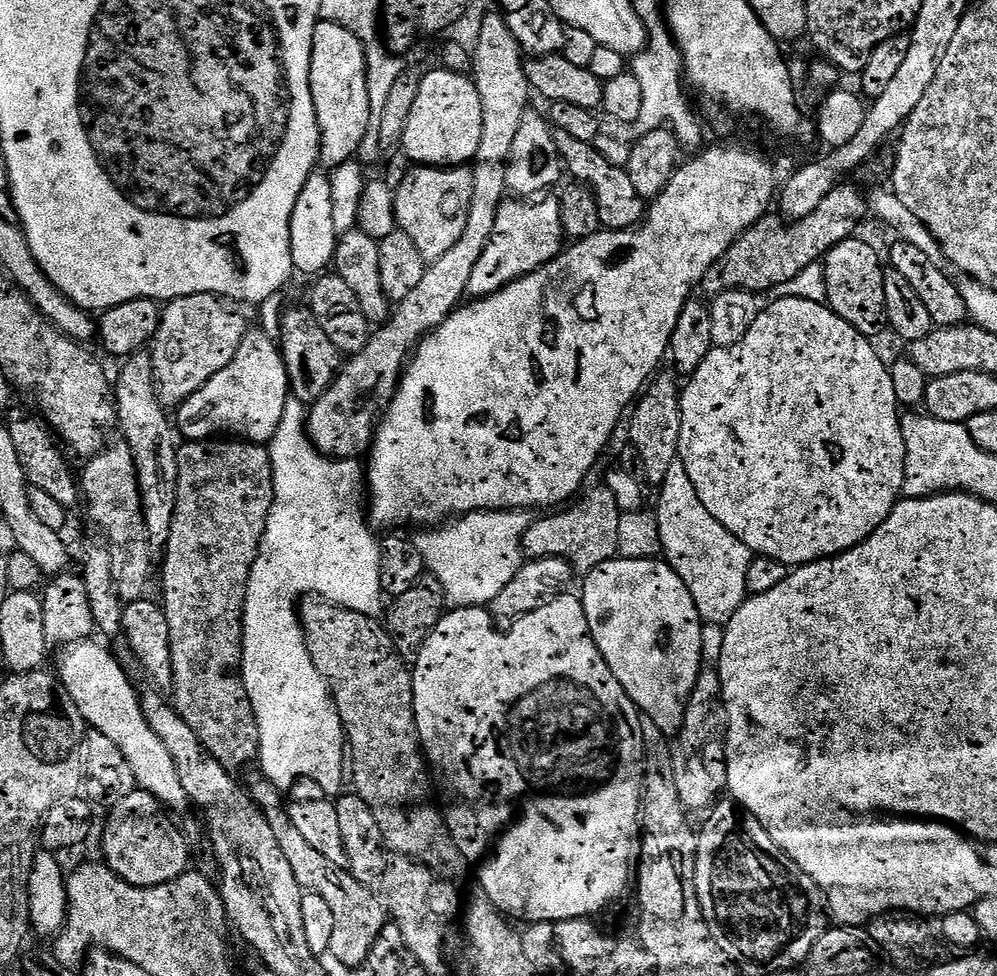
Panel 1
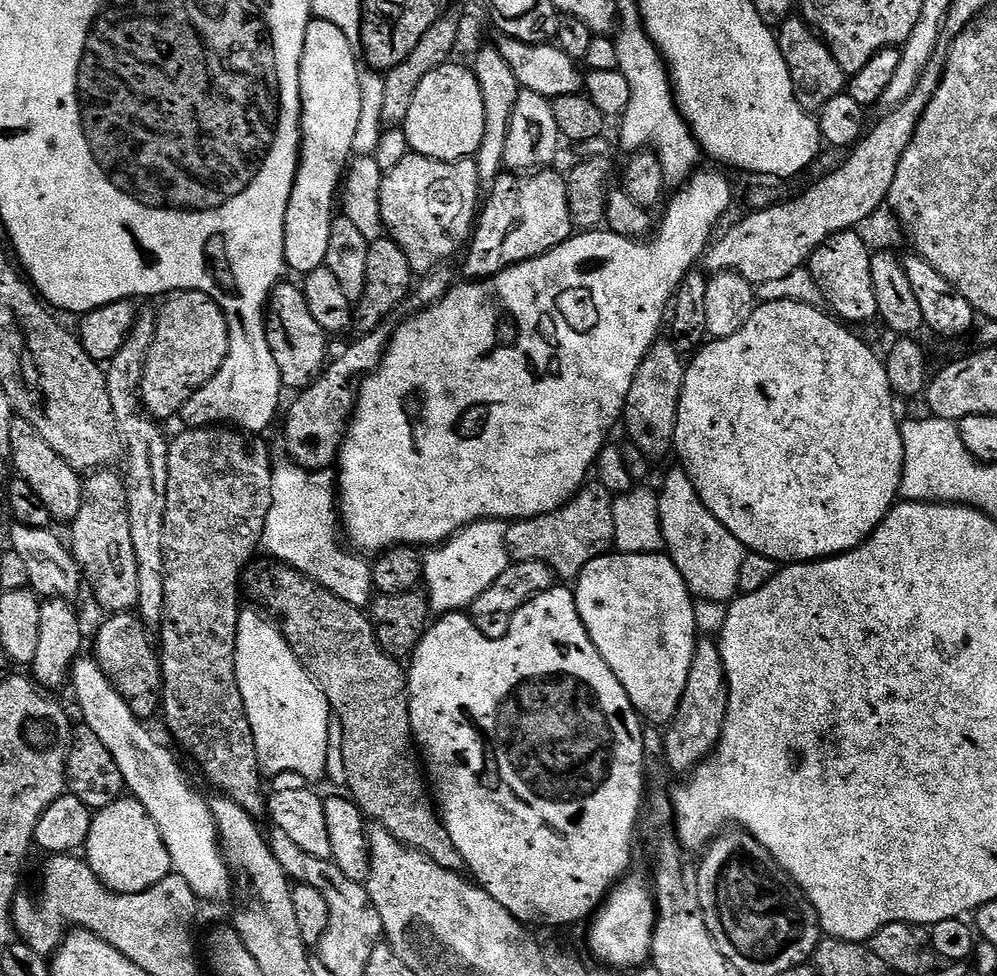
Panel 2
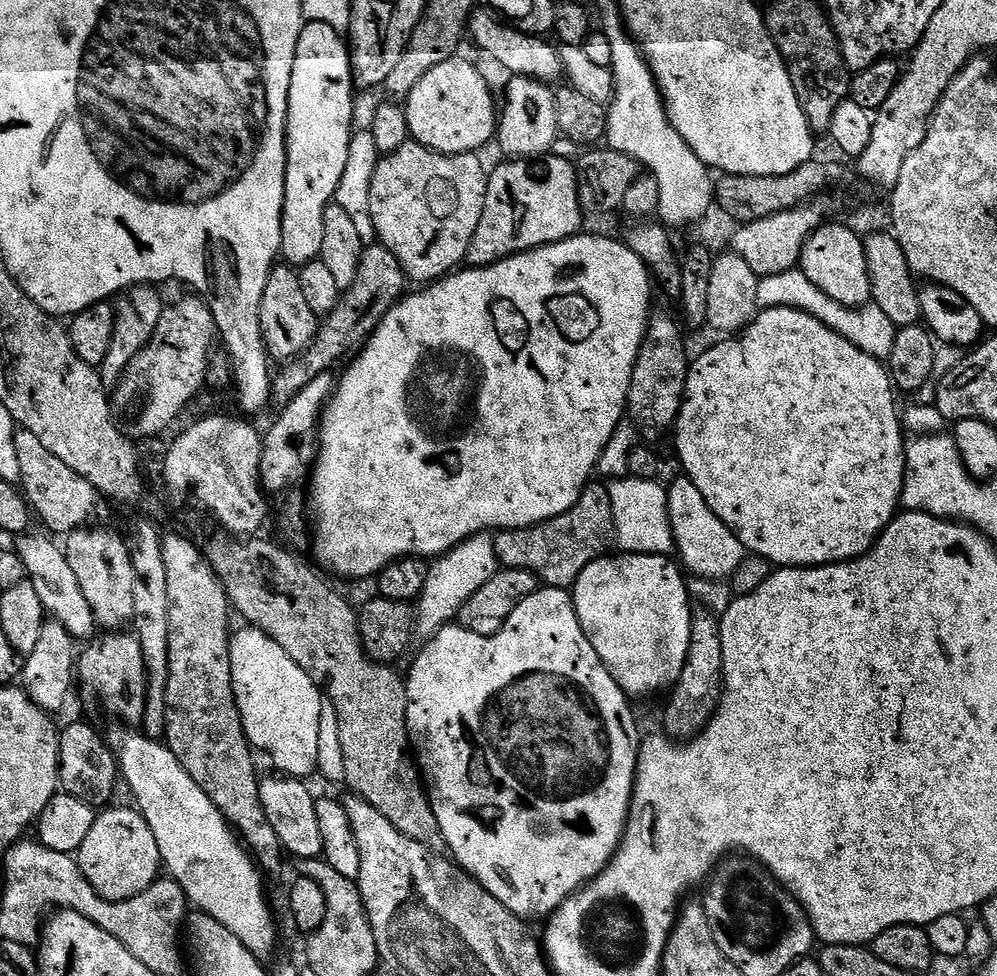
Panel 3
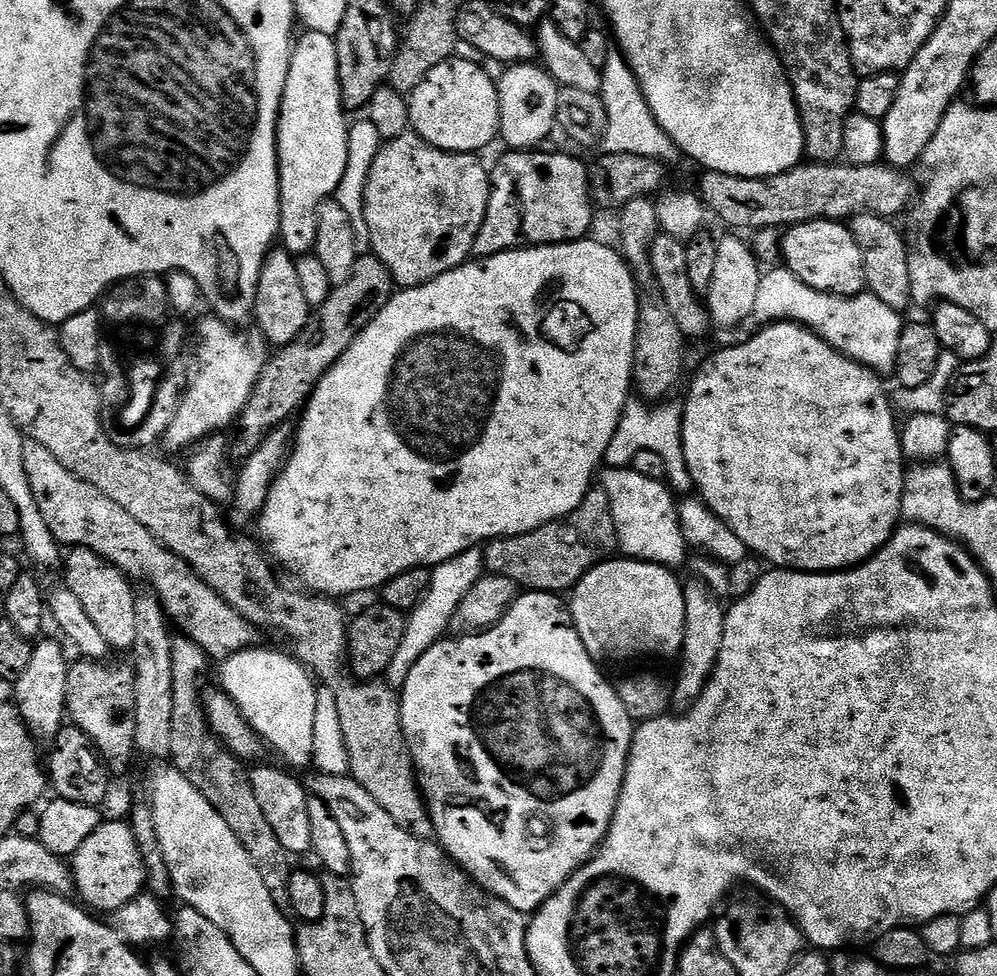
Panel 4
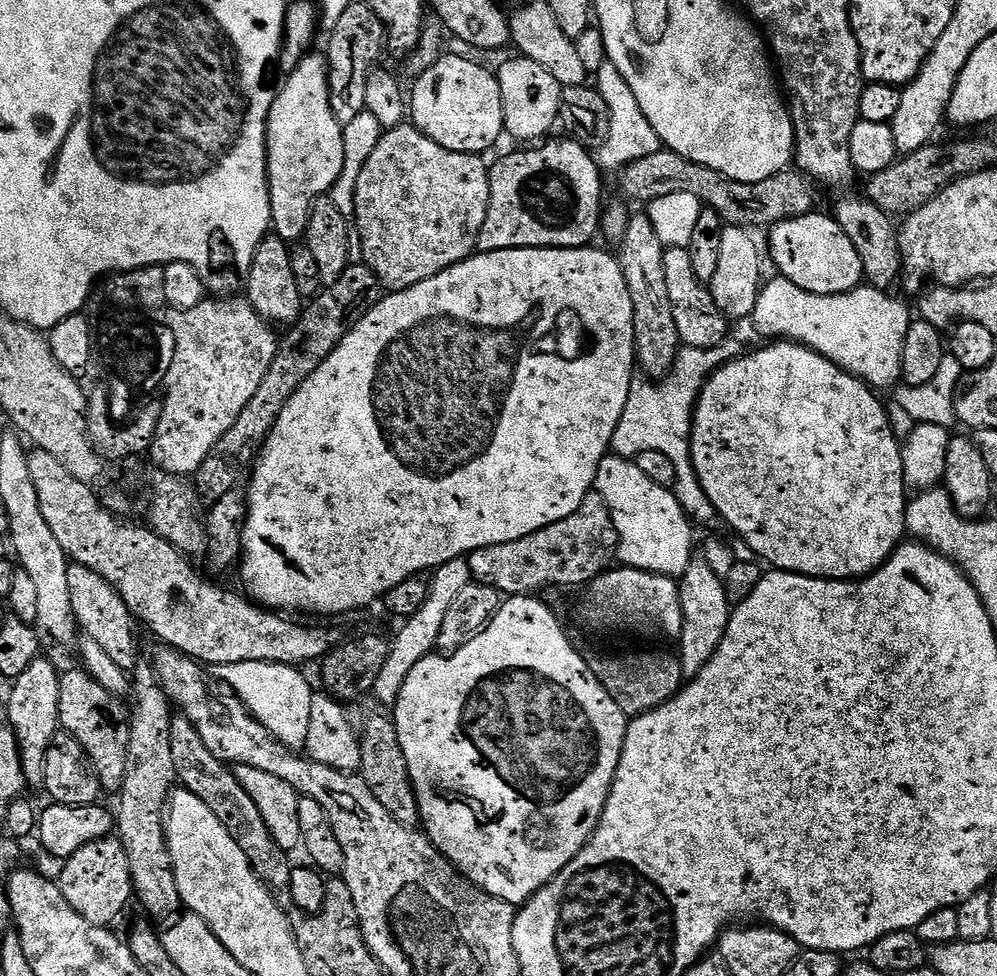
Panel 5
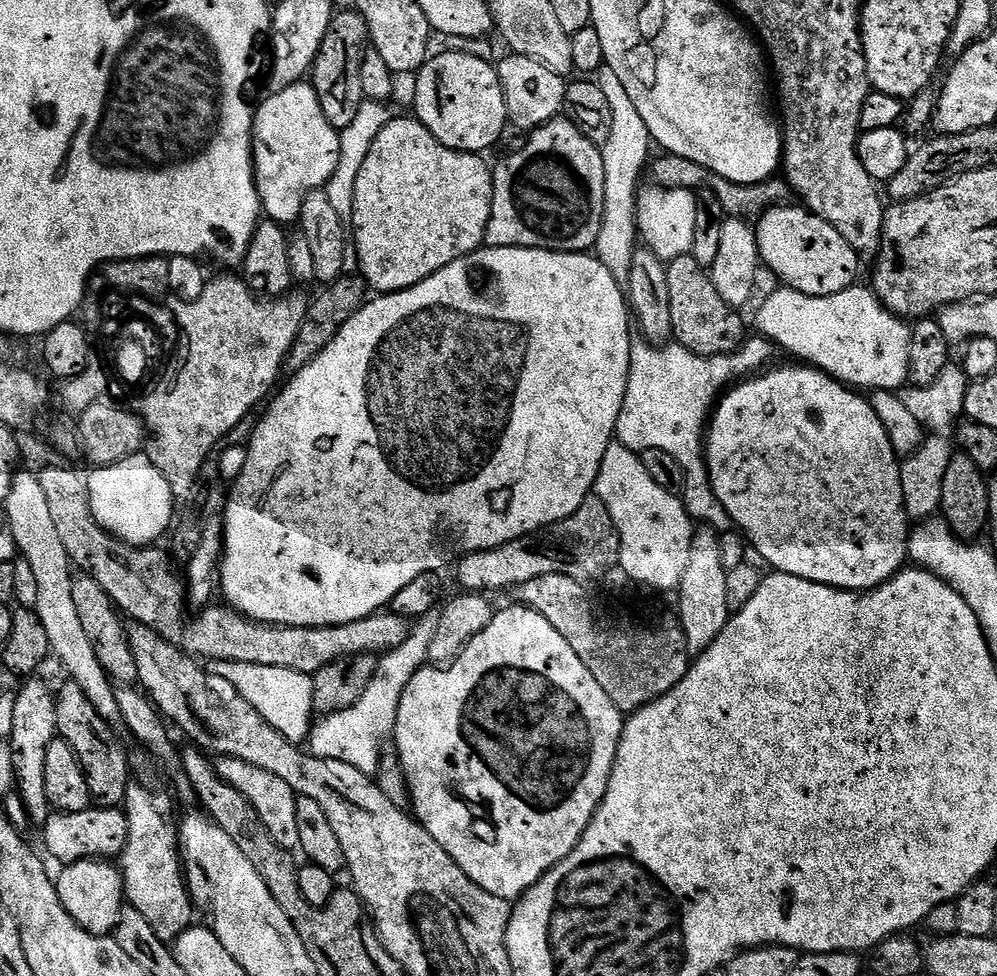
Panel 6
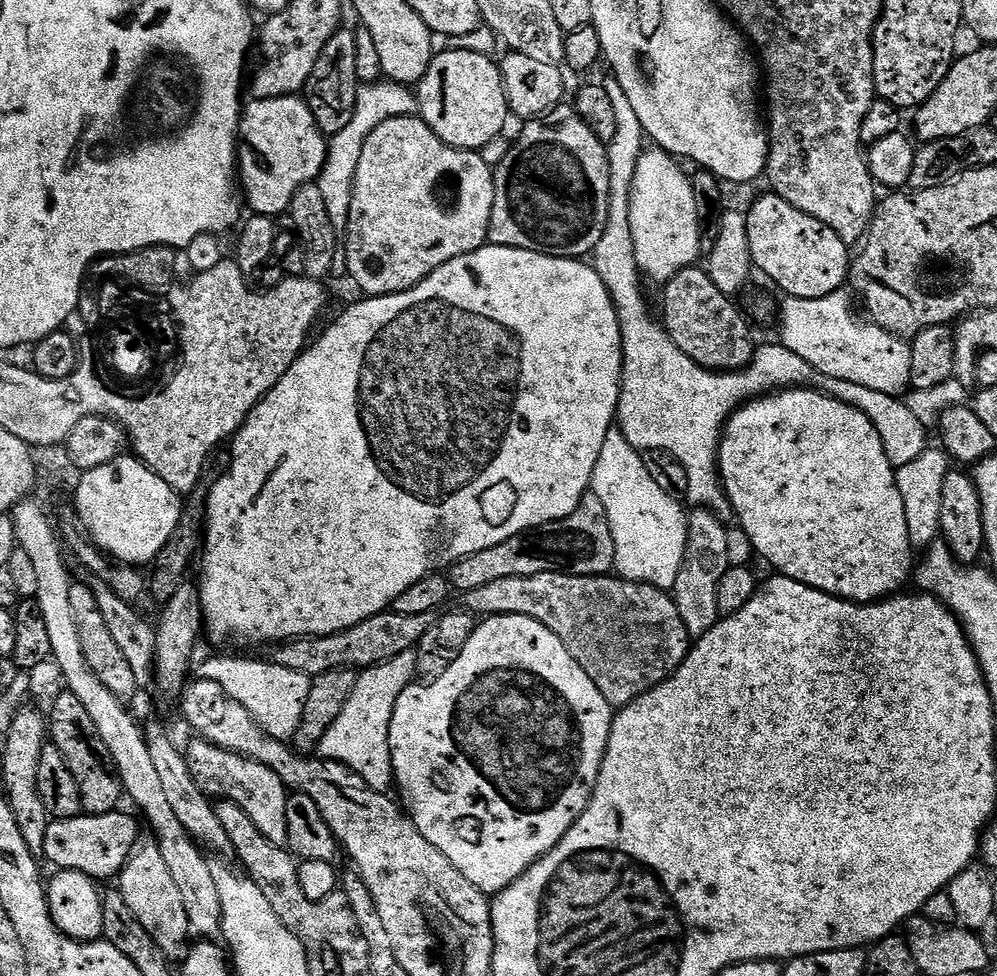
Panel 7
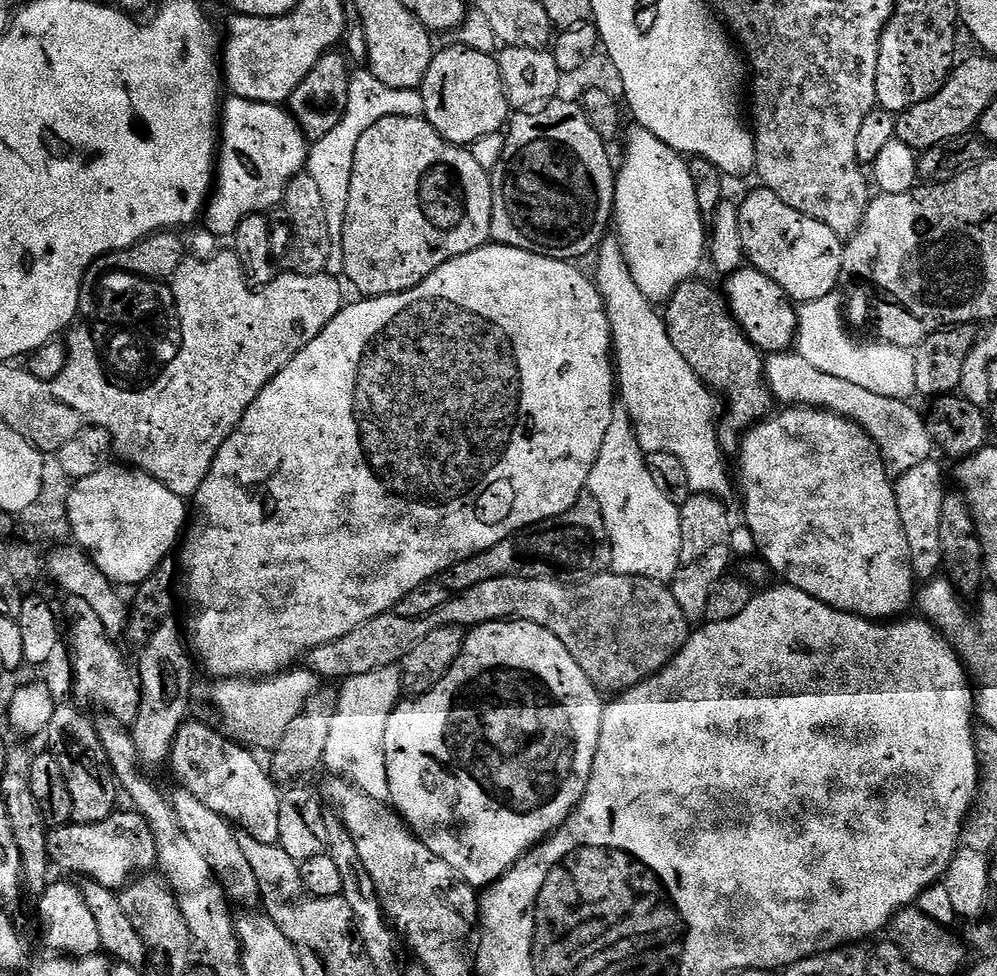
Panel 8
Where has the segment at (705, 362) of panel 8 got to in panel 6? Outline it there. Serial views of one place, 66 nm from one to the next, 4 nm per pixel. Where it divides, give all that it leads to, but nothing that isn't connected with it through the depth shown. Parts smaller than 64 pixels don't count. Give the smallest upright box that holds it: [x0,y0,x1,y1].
[666,254,746,356]

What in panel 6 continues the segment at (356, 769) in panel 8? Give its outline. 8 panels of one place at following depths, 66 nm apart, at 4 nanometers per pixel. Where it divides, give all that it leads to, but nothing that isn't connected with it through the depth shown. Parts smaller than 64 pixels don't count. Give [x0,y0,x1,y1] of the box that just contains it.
[312,616,436,775]

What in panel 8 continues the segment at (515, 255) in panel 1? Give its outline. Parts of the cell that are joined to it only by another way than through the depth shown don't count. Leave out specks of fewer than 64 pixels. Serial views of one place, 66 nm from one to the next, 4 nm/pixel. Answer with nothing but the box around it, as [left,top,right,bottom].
[492,98,617,262]

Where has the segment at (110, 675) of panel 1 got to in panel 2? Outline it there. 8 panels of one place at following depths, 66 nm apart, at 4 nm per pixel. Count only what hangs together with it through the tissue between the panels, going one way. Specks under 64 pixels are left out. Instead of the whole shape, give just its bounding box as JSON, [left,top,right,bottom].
[70,659,234,901]

